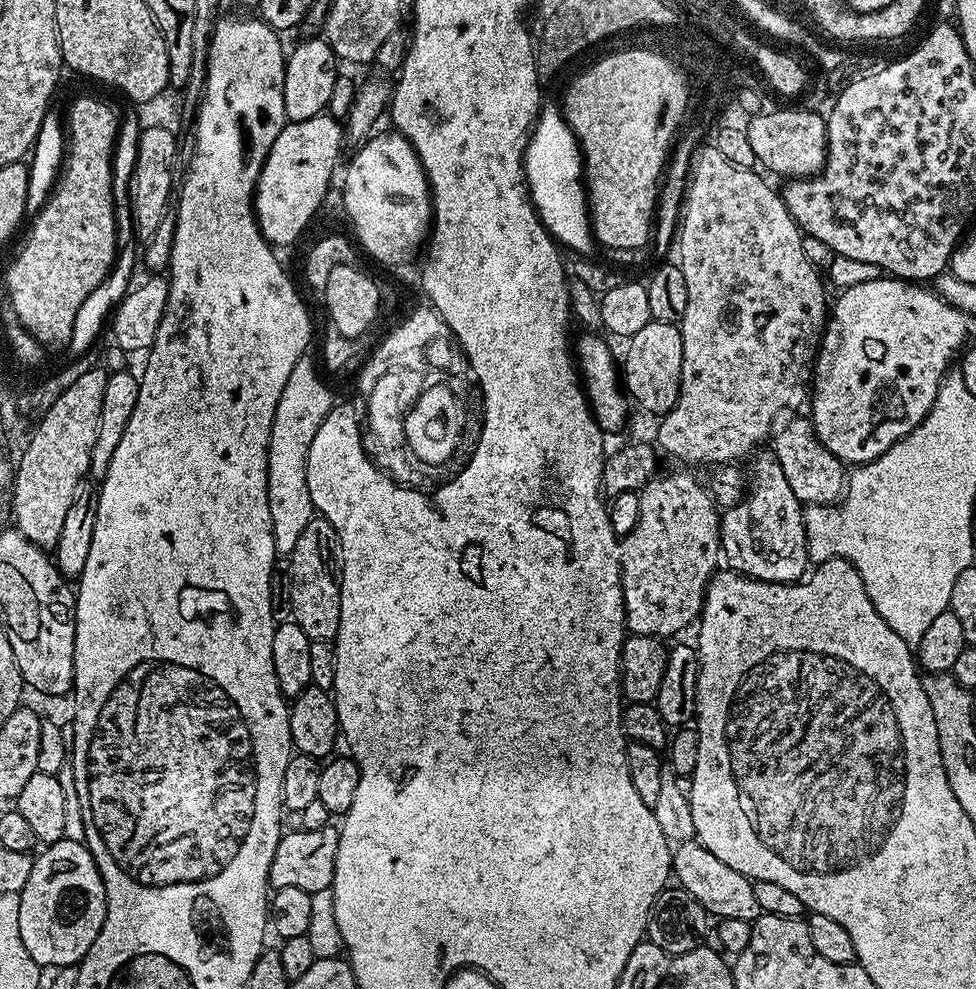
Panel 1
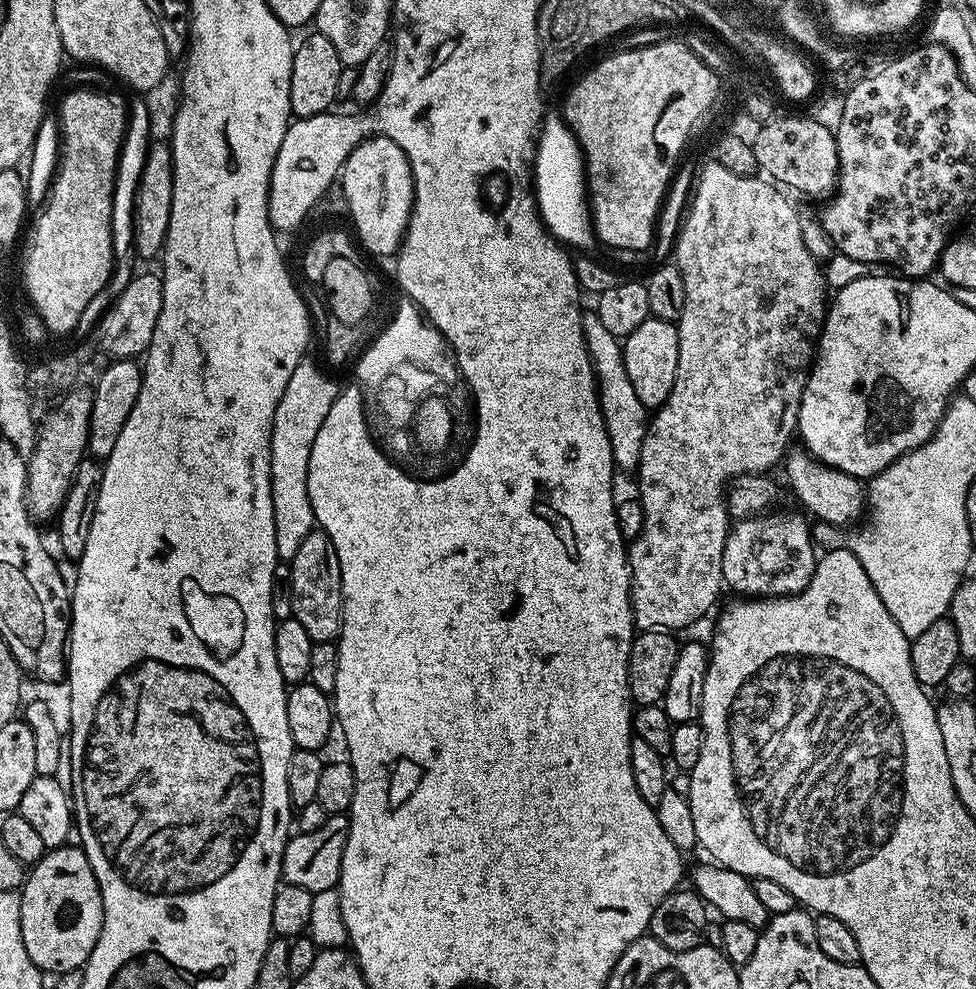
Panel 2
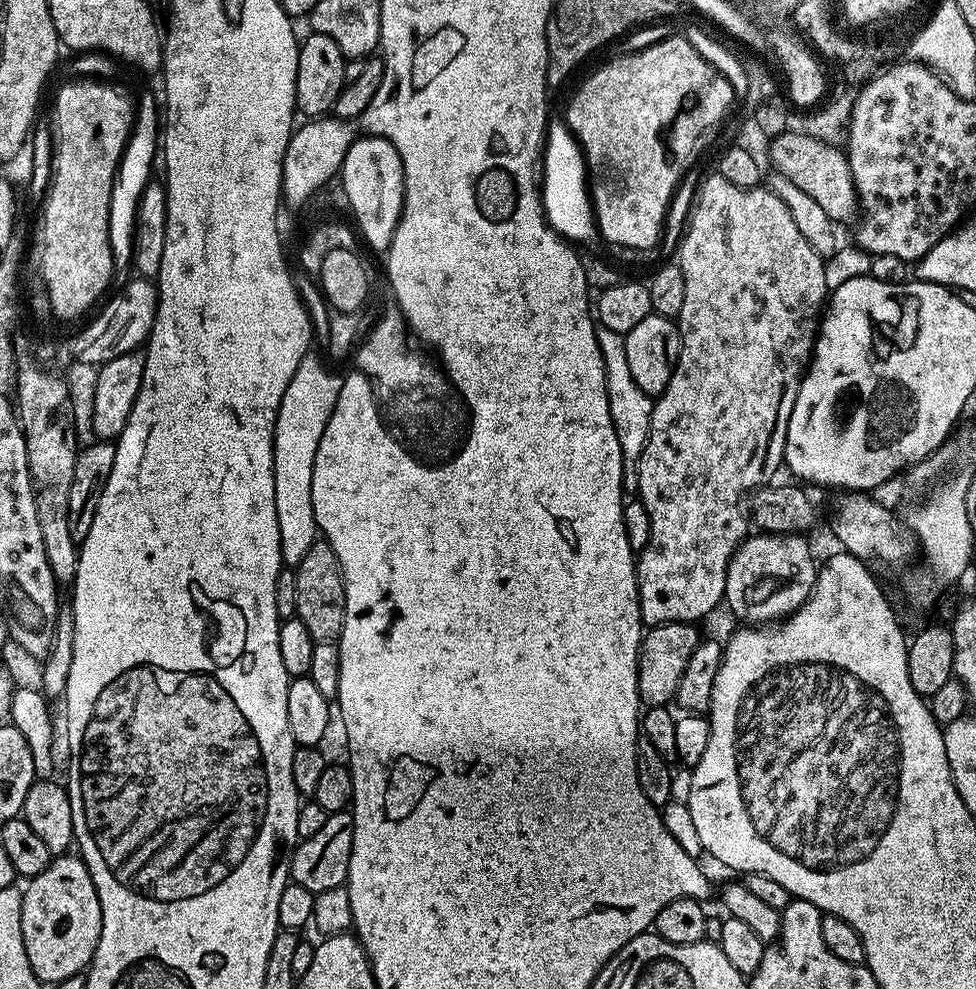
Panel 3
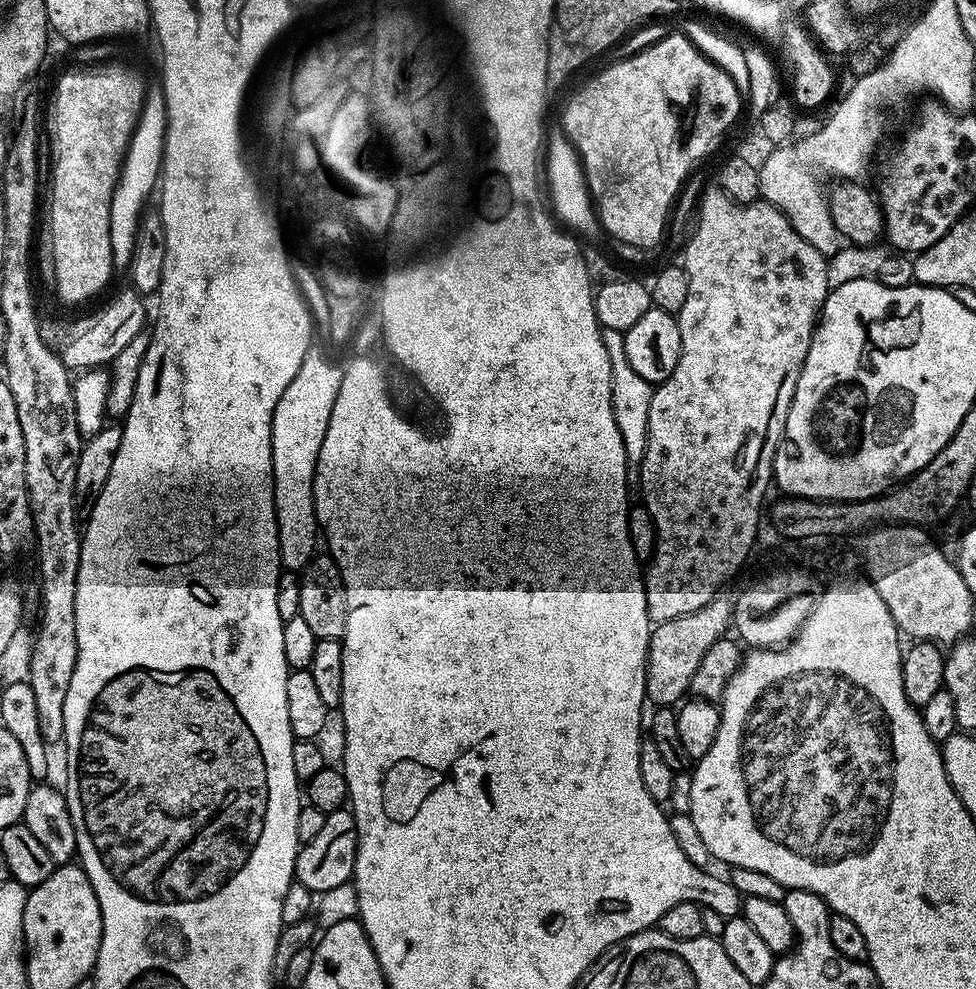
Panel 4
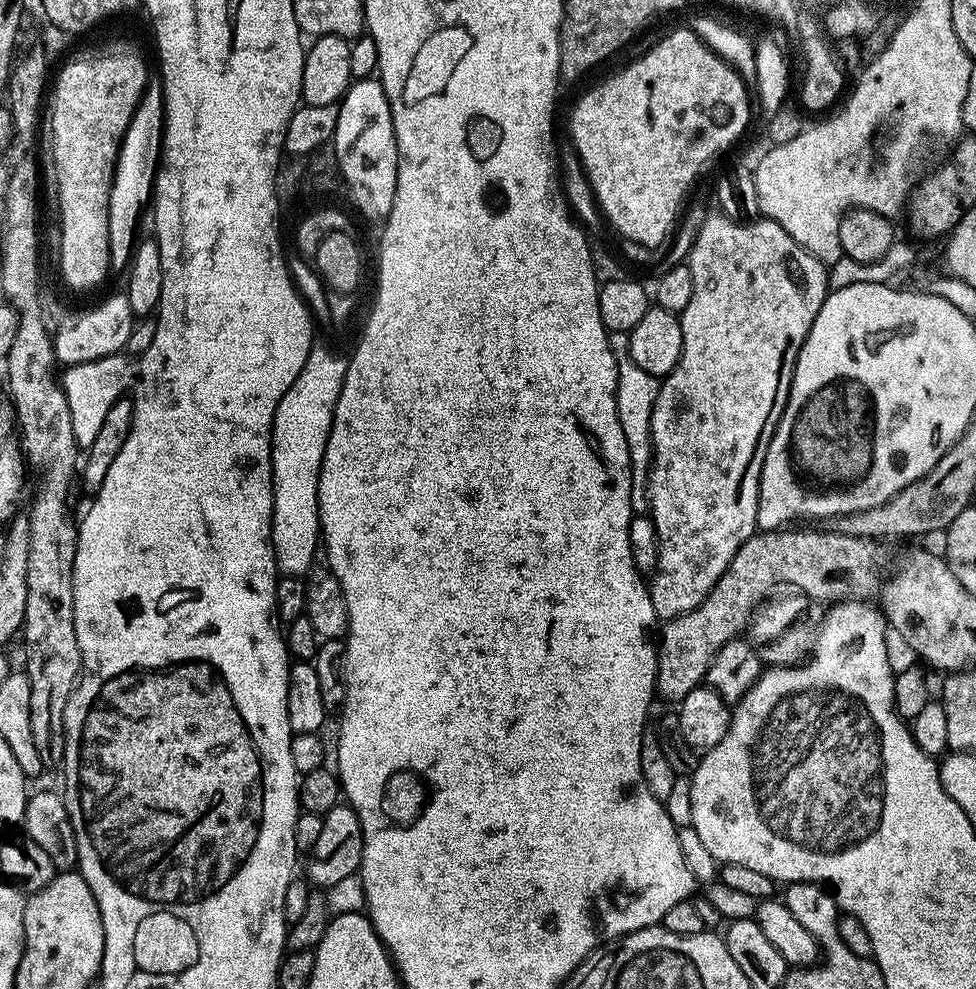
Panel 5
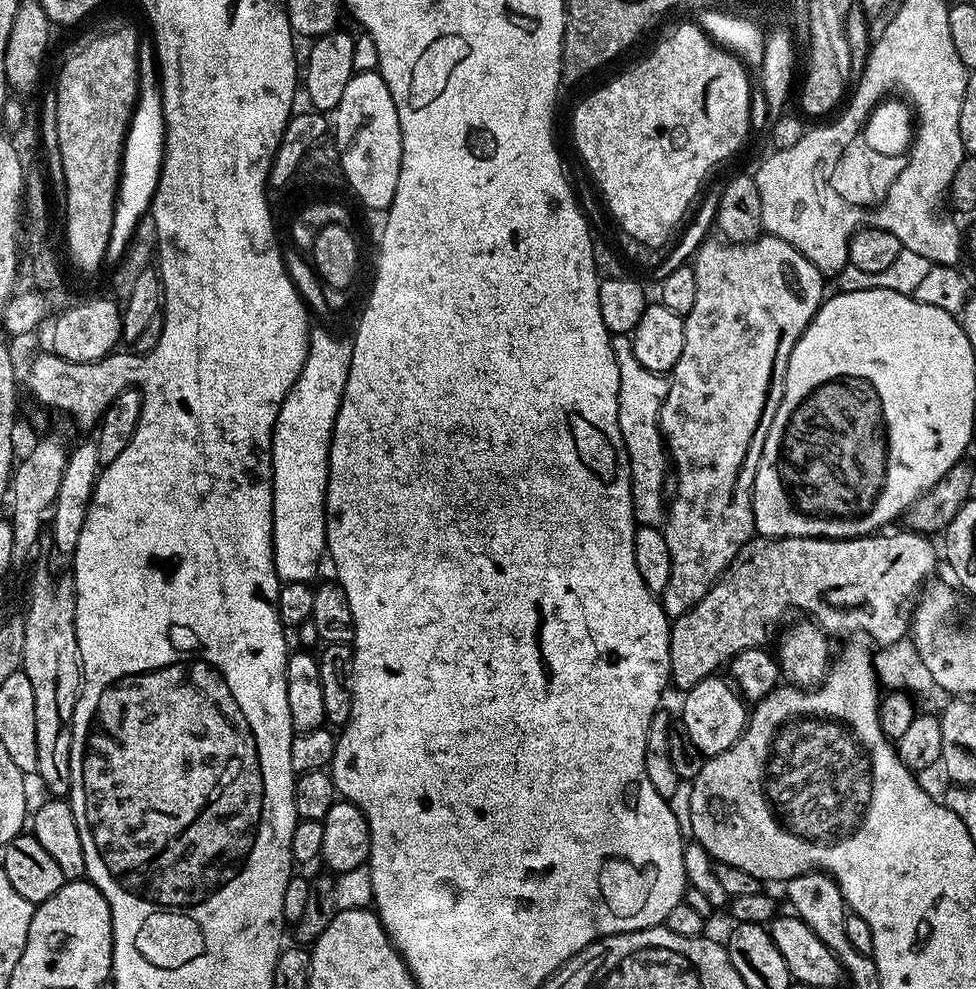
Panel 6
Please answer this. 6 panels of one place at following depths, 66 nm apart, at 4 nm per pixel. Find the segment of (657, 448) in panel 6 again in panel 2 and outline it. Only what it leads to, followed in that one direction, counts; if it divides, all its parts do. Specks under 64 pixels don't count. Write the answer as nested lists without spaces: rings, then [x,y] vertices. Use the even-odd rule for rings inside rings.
[[[595,310],[583,313],[582,334],[588,347],[588,357],[592,359],[592,370],[596,373],[596,386],[600,393],[600,409],[604,415],[604,425],[610,438],[613,465],[617,469],[635,469],[640,463],[642,442],[648,432],[649,409],[645,408],[642,398],[638,398],[638,393],[630,382],[630,374],[626,374],[626,362],[621,341],[614,334],[610,334],[610,330],[606,330],[606,326],[602,326],[602,318],[598,318]]]

